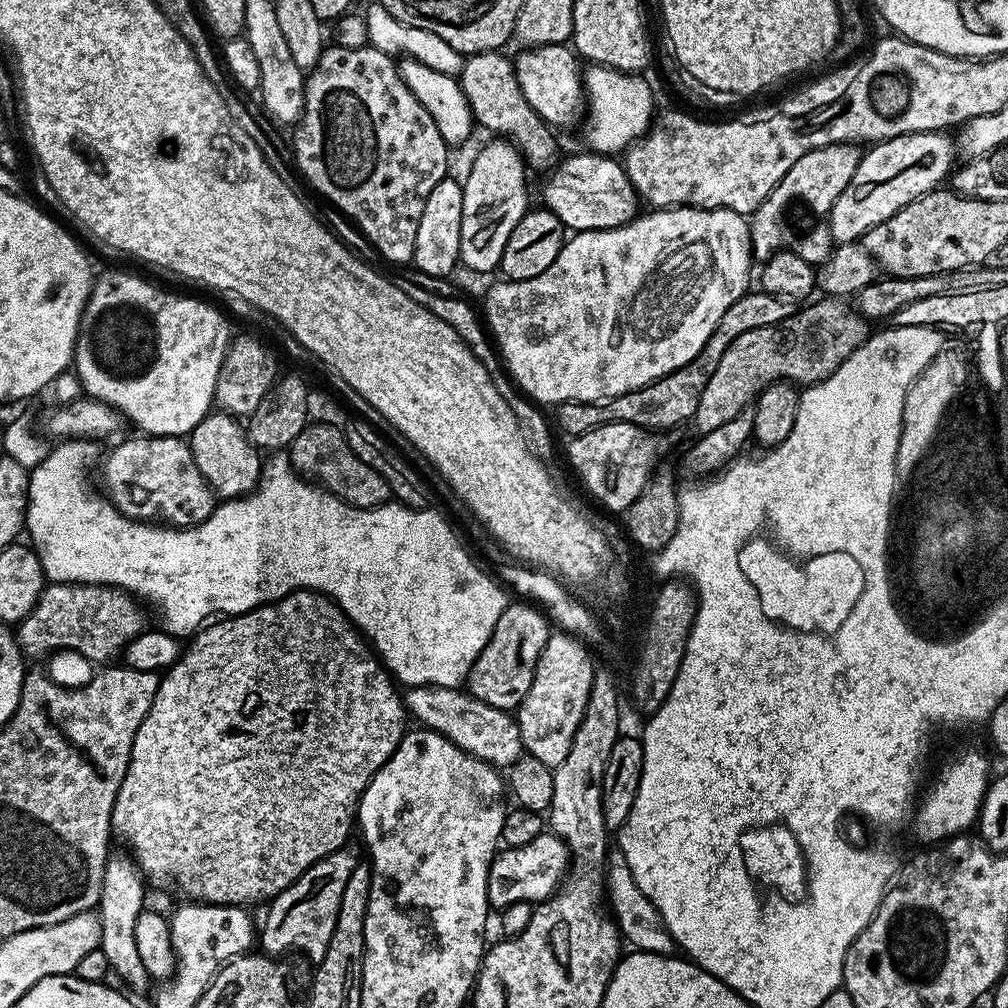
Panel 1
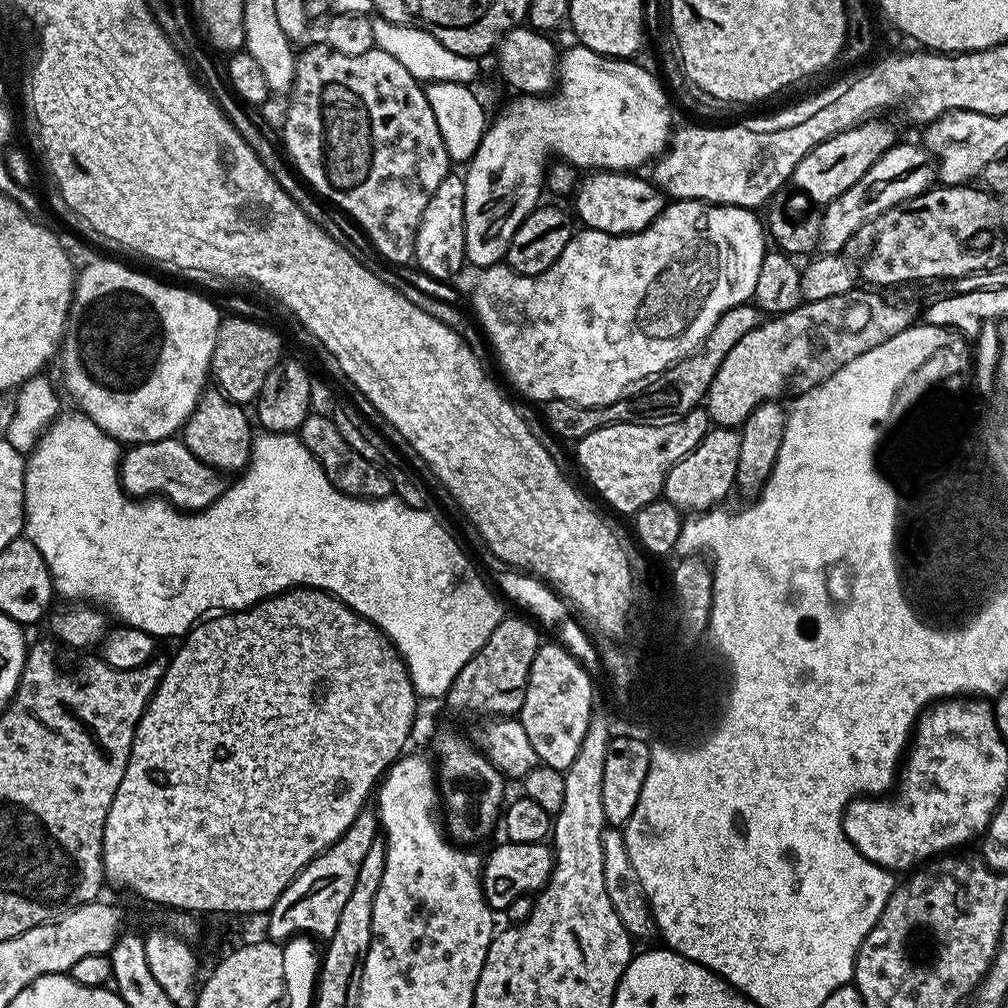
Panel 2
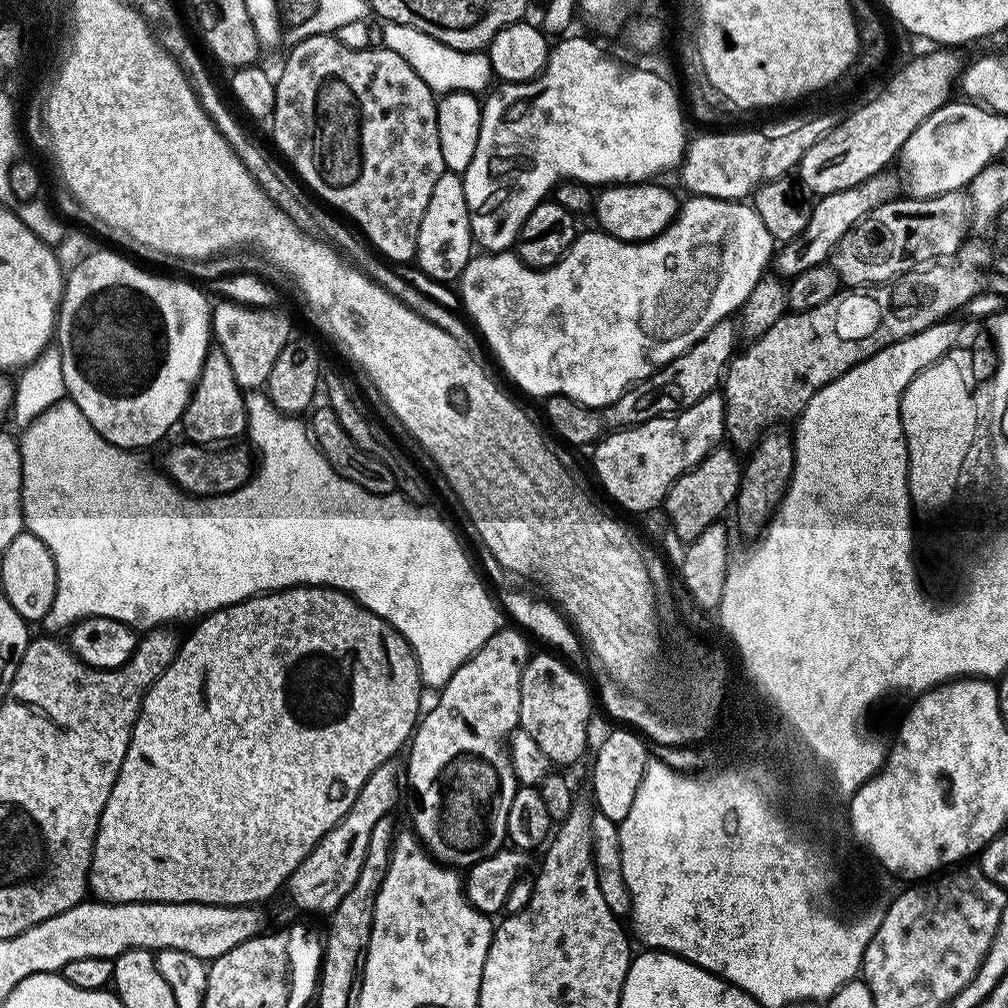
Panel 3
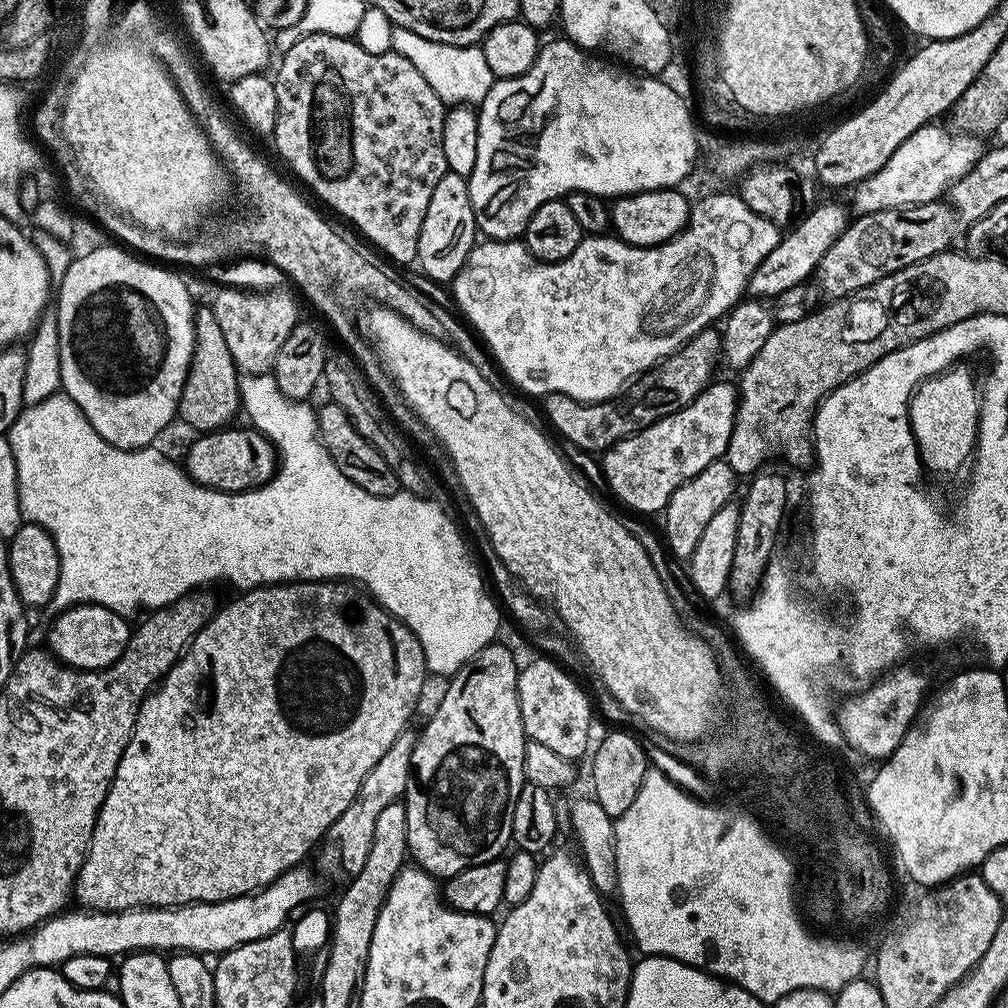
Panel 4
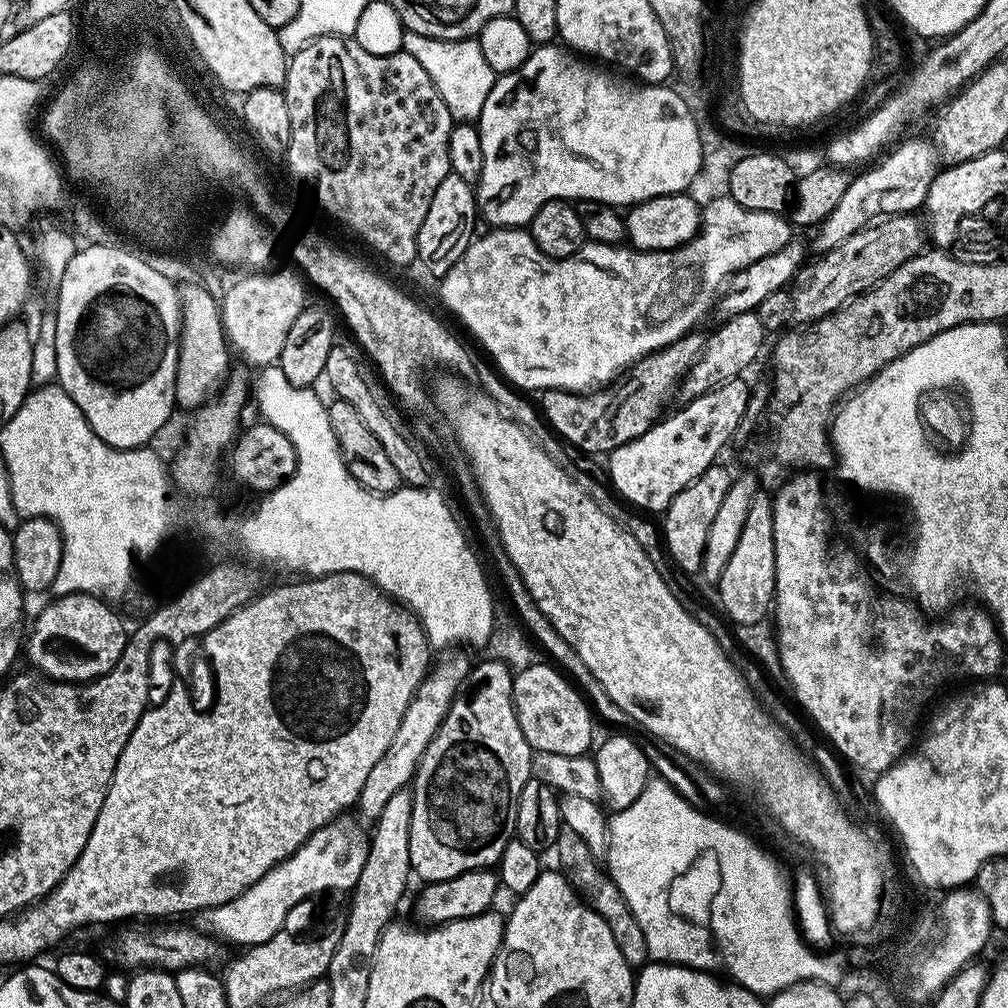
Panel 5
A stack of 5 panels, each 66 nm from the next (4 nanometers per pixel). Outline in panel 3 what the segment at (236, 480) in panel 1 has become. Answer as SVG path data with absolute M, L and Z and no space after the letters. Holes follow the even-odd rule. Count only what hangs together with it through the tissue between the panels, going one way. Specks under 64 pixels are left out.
M219 350L209 351L182 417L182 429L188 435L185 437L197 446L220 446L223 440L236 440L245 435L248 426L245 399L245 389L238 386L234 370L230 370L230 362L226 362L226 354Z

